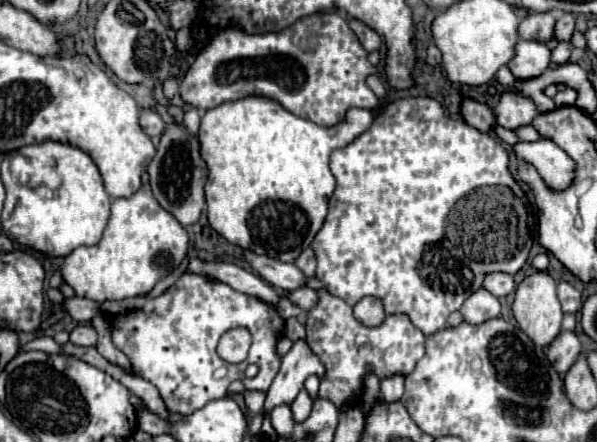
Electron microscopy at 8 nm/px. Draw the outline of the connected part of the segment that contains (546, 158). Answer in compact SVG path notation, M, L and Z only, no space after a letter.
M538 140L538 142L518 142L514 146L514 152L518 158L524 158L524 162L532 164L548 188L560 192L564 188L570 188L576 174L574 160L552 140Z

